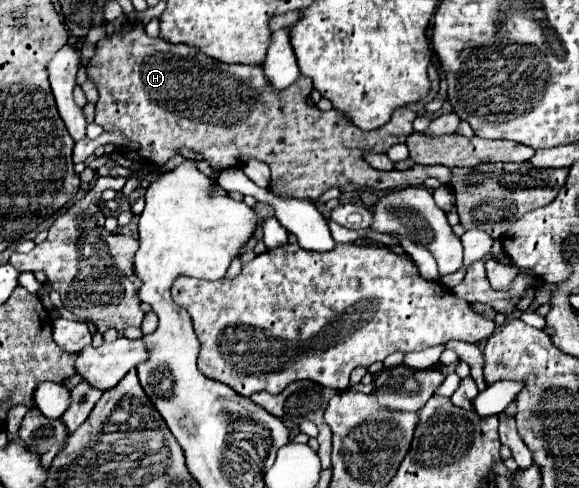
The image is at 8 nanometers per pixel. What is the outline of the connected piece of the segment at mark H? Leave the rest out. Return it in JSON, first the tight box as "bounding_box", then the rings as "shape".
{"bounding_box":[88,27,424,201],"shape":[[[134,27],[130,31],[124,31],[120,35],[112,35],[112,37],[104,37],[98,41],[96,45],[96,53],[94,57],[90,59],[88,63],[88,77],[96,83],[98,87],[98,93],[100,93],[100,99],[96,103],[96,123],[104,129],[104,131],[120,131],[128,141],[132,143],[138,143],[140,149],[136,149],[136,153],[148,161],[148,163],[156,163],[156,165],[166,165],[172,157],[180,155],[182,149],[190,149],[198,155],[202,155],[202,159],[212,167],[214,175],[218,175],[220,171],[228,169],[228,167],[242,167],[248,159],[258,159],[258,161],[264,161],[270,171],[272,171],[272,177],[270,177],[270,191],[276,195],[276,197],[296,197],[296,199],[306,199],[306,201],[318,201],[320,195],[338,185],[342,191],[358,191],[358,189],[374,189],[374,191],[388,191],[392,189],[394,185],[422,185],[424,181],[412,181],[416,179],[414,175],[386,175],[386,171],[376,171],[372,169],[364,159],[362,159],[362,153],[366,149],[372,149],[376,153],[386,153],[392,145],[396,143],[404,143],[406,137],[412,133],[412,121],[416,119],[416,113],[410,111],[408,107],[398,107],[394,113],[392,113],[392,119],[380,127],[380,129],[374,129],[374,131],[362,131],[360,127],[356,127],[344,113],[331,109],[329,111],[320,111],[316,105],[308,103],[308,97],[310,97],[310,91],[312,91],[312,81],[304,75],[300,75],[300,79],[296,81],[296,85],[290,85],[290,89],[284,89],[284,91],[272,91],[272,87],[268,85],[268,81],[264,79],[264,73],[262,73],[262,67],[256,65],[256,67],[250,67],[250,65],[228,65],[228,63],[222,63],[222,61],[216,61],[212,57],[206,57],[202,55],[198,49],[194,47],[188,47],[188,45],[174,45],[174,43],[168,43],[164,39],[152,39],[144,33],[142,27]]]}

